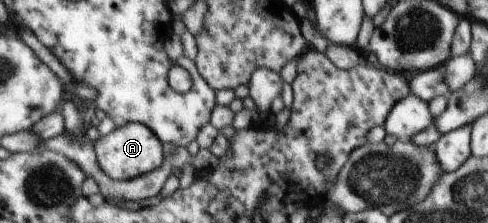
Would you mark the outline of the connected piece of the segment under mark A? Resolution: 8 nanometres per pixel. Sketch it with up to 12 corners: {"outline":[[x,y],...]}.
{"outline":[[140,122],[93,143],[98,165],[129,180],[163,164],[163,143]]}

